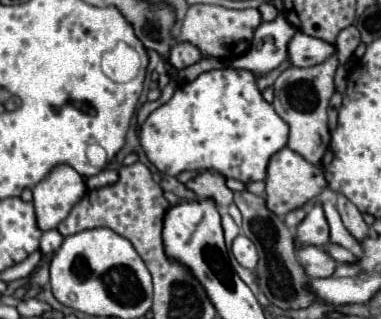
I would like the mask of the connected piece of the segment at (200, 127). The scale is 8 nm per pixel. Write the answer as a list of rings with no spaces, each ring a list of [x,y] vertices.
[[[214,69],[190,83],[180,83],[172,99],[140,125],[140,143],[150,163],[164,175],[216,169],[242,183],[264,181],[270,157],[286,147],[288,125],[262,99],[256,77],[248,71]]]

